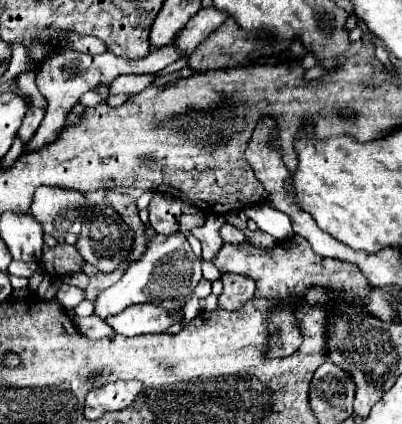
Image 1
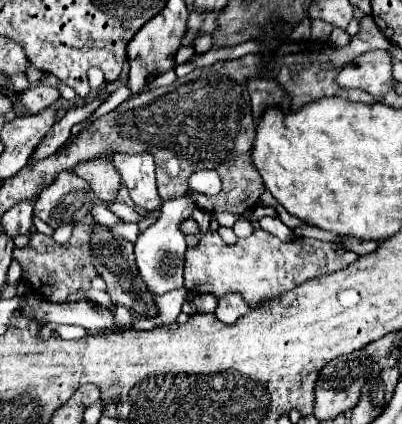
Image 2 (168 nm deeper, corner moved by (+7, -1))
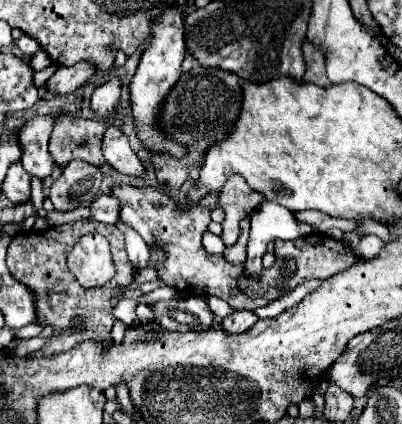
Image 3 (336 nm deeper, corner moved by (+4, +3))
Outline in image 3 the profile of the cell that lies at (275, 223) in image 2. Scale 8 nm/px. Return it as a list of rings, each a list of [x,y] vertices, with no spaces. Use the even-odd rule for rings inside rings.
[[[261,202],[255,212],[251,214],[251,234],[247,244],[247,274],[259,276],[261,272],[261,256],[267,250],[267,244],[273,240],[297,240],[311,234],[311,226],[301,224],[293,218],[293,214],[275,204],[275,202]]]

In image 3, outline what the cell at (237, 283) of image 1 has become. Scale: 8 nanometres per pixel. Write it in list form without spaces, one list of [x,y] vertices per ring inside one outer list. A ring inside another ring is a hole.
[[[235,310],[235,312],[231,312],[229,316],[223,318],[221,326],[231,334],[239,334],[239,332],[245,332],[247,328],[251,328],[255,322],[257,322],[255,312],[251,312],[251,310]]]

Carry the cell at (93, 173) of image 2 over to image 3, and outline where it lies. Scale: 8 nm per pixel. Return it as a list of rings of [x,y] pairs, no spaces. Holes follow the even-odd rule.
[[[71,114],[59,116],[51,132],[49,152],[57,164],[83,160],[101,168],[107,164],[101,154],[103,132],[105,132],[105,126],[95,120],[77,118]]]

